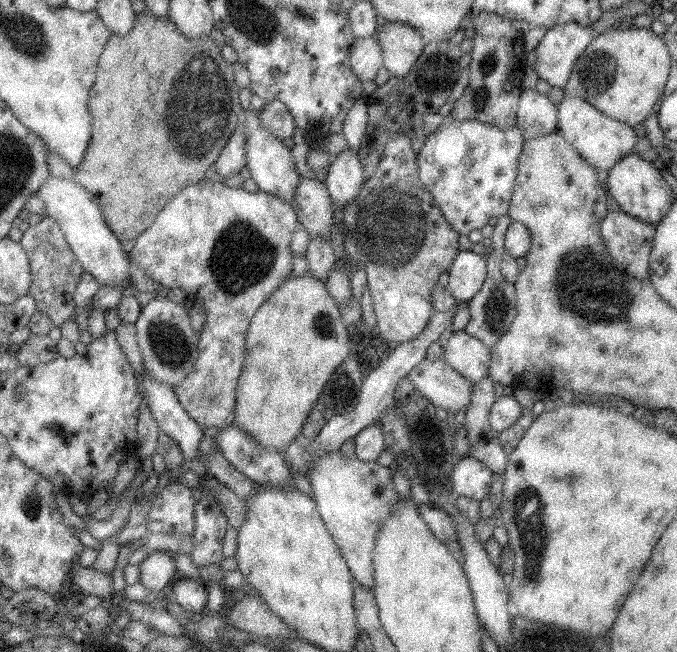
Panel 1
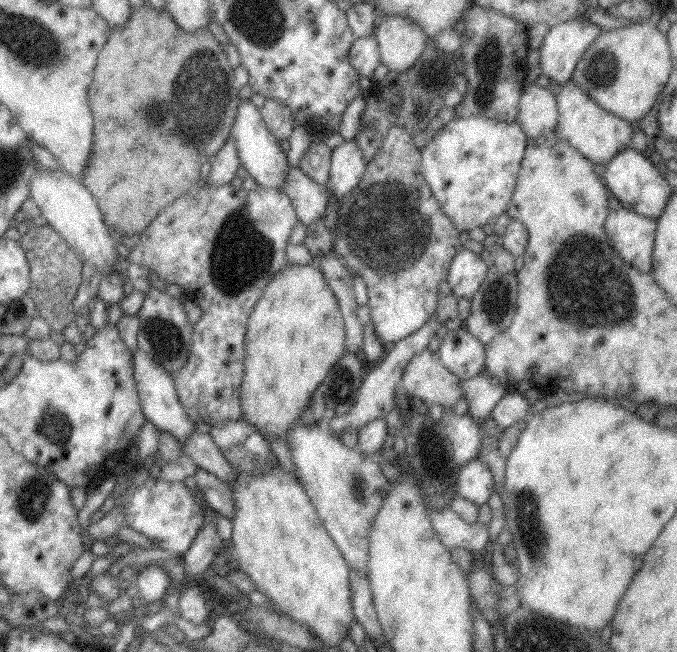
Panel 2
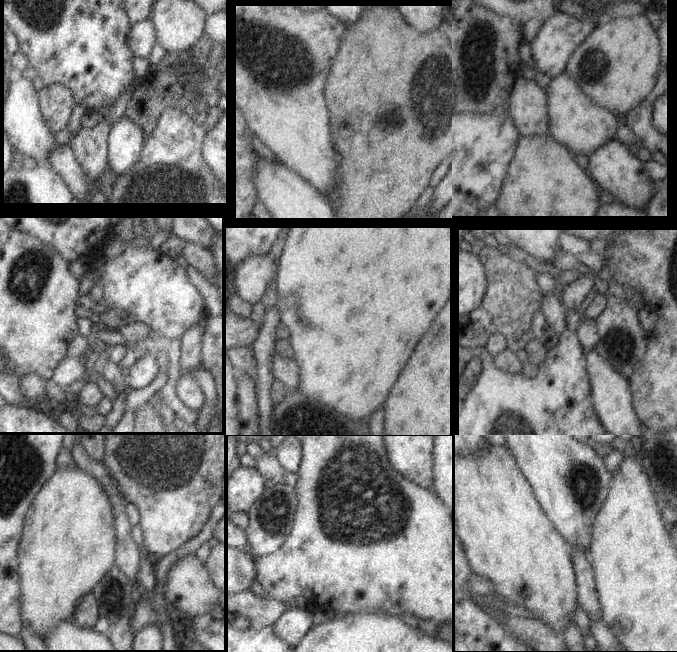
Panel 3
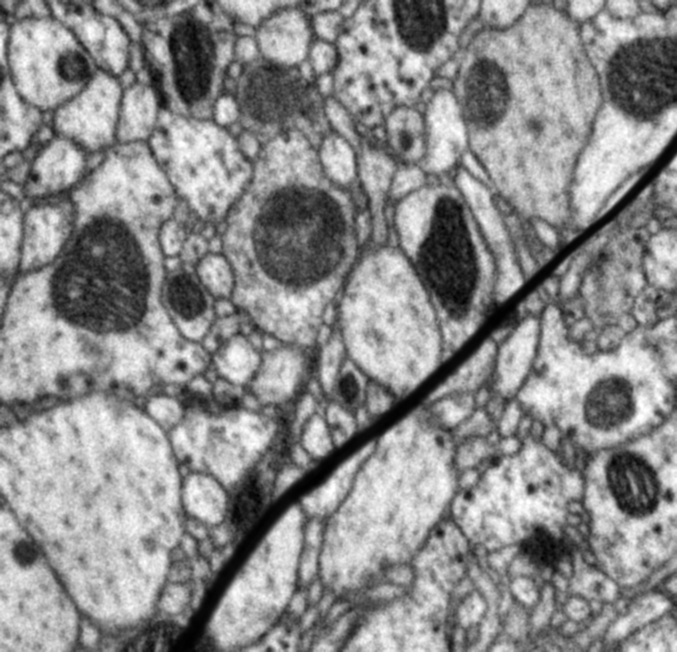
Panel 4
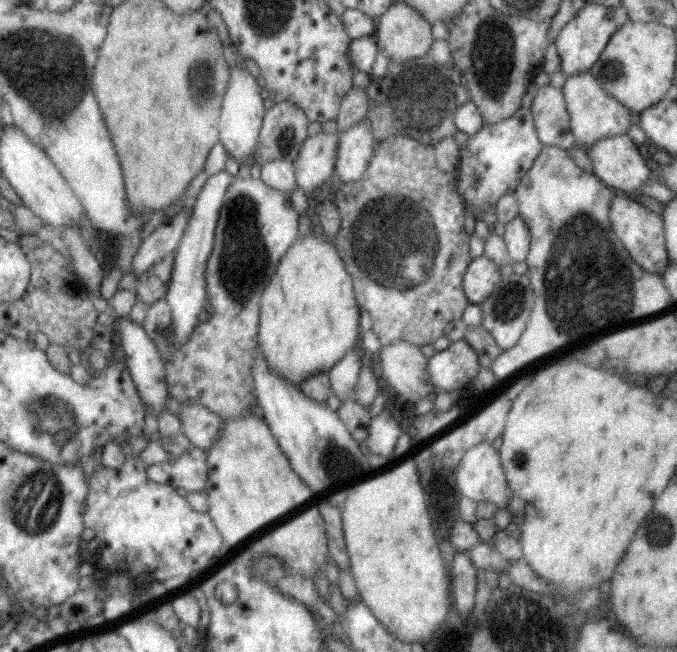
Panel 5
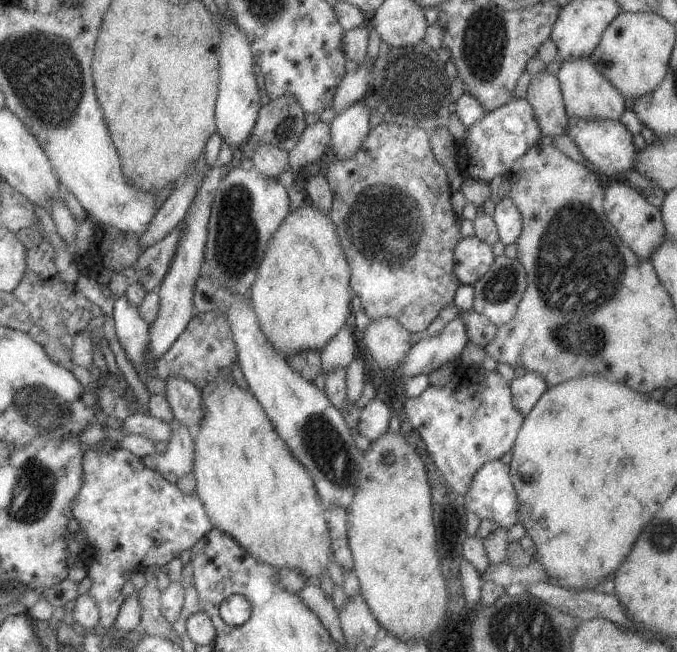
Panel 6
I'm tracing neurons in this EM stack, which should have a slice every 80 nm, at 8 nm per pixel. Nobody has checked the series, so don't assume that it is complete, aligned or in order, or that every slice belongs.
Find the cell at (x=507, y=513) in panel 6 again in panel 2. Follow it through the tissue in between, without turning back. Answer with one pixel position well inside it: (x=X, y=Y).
(x=474, y=482)

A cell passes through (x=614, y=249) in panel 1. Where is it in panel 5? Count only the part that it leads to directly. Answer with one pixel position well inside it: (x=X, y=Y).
(x=641, y=232)

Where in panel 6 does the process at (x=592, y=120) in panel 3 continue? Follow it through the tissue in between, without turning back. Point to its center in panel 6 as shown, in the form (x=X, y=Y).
(x=587, y=96)

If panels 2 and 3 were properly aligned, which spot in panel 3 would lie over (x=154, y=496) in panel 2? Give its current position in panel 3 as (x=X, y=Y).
(x=150, y=275)

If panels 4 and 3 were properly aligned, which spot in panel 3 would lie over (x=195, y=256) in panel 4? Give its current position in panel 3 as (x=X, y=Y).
(x=265, y=467)

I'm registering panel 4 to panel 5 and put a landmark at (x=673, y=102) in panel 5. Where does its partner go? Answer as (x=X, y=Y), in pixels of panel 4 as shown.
(x=10, y=95)

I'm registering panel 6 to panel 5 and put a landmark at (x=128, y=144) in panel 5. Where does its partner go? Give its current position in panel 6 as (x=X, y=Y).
(x=125, y=138)

